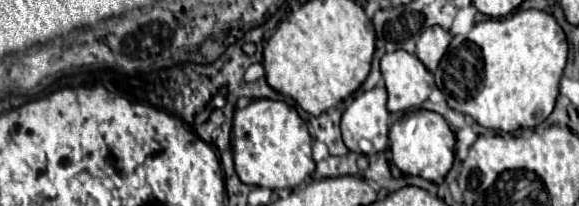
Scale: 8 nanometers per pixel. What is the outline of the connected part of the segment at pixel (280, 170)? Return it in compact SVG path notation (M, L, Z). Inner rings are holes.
M254 99L248 107L234 113L232 127L232 151L238 177L246 185L284 189L300 185L308 175L314 173L312 161L312 137L306 123L294 107L284 101Z

